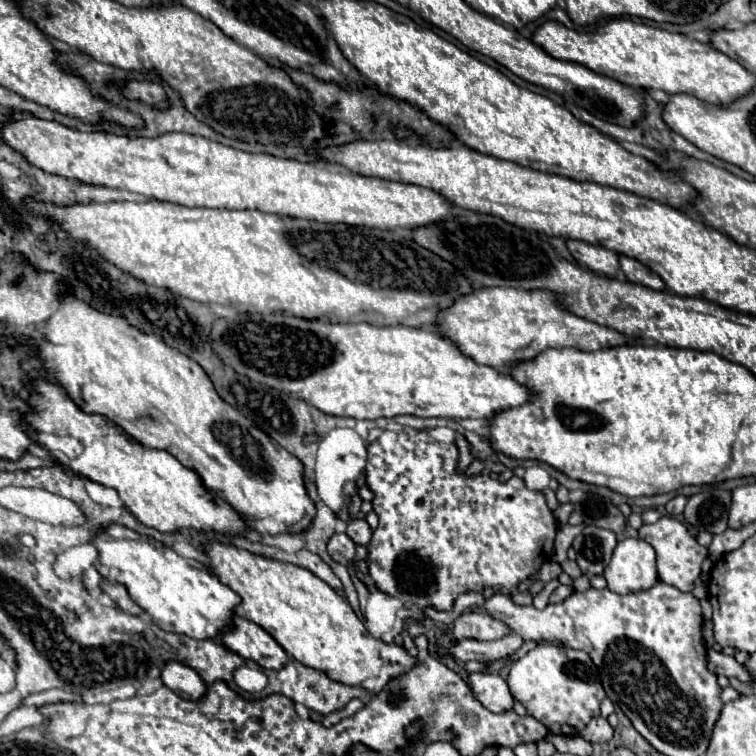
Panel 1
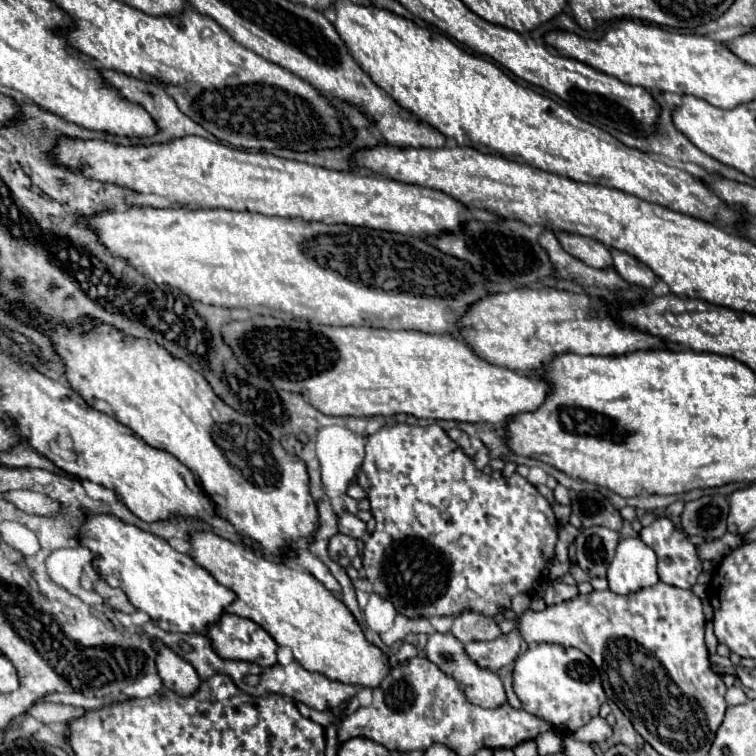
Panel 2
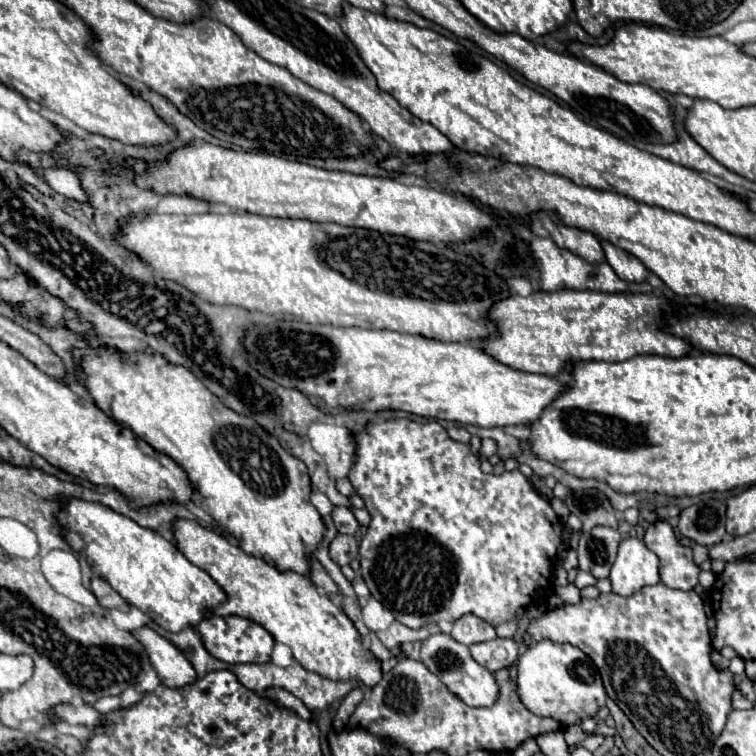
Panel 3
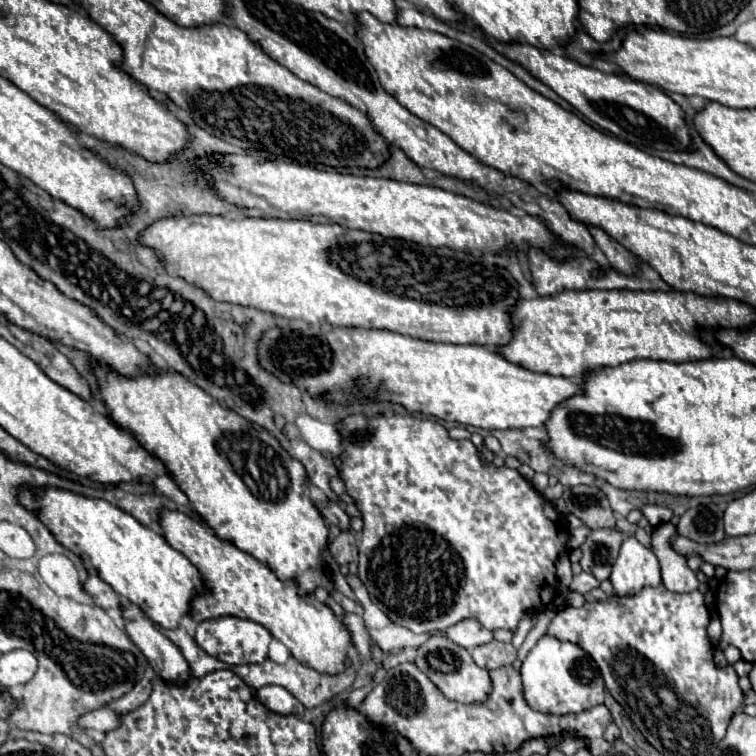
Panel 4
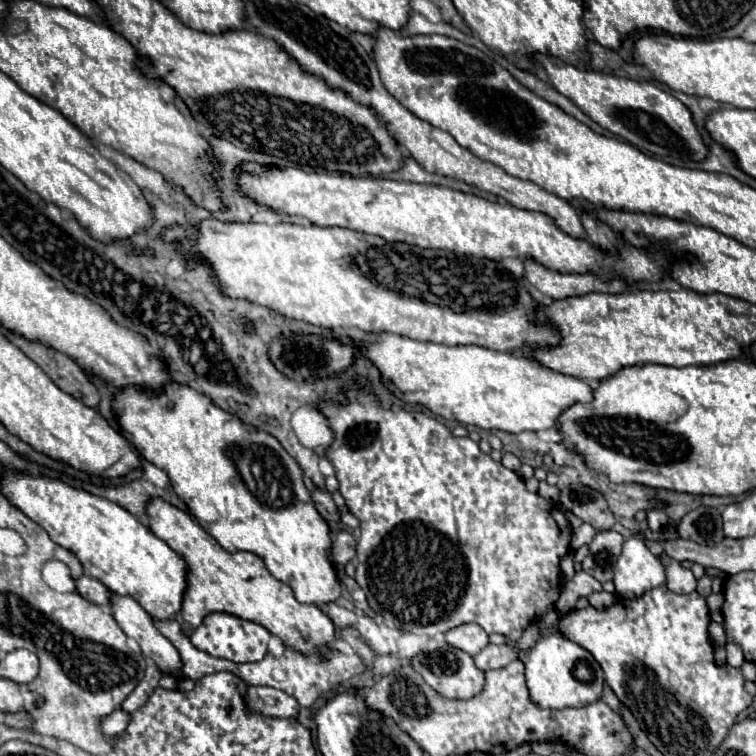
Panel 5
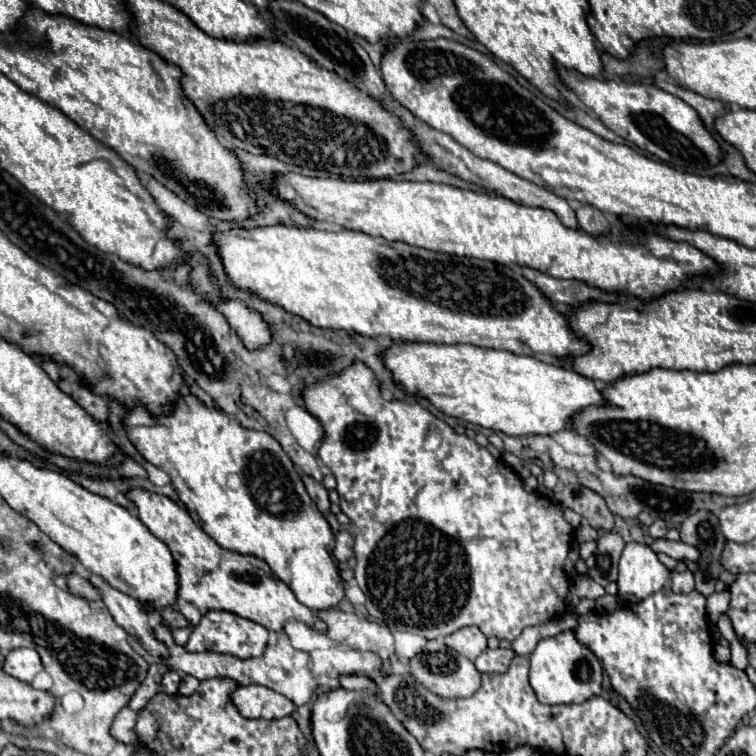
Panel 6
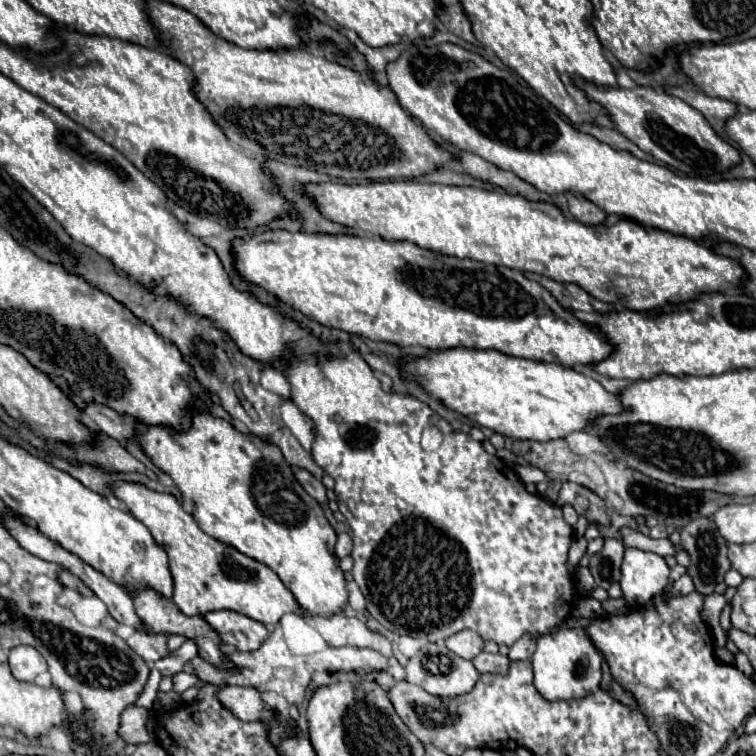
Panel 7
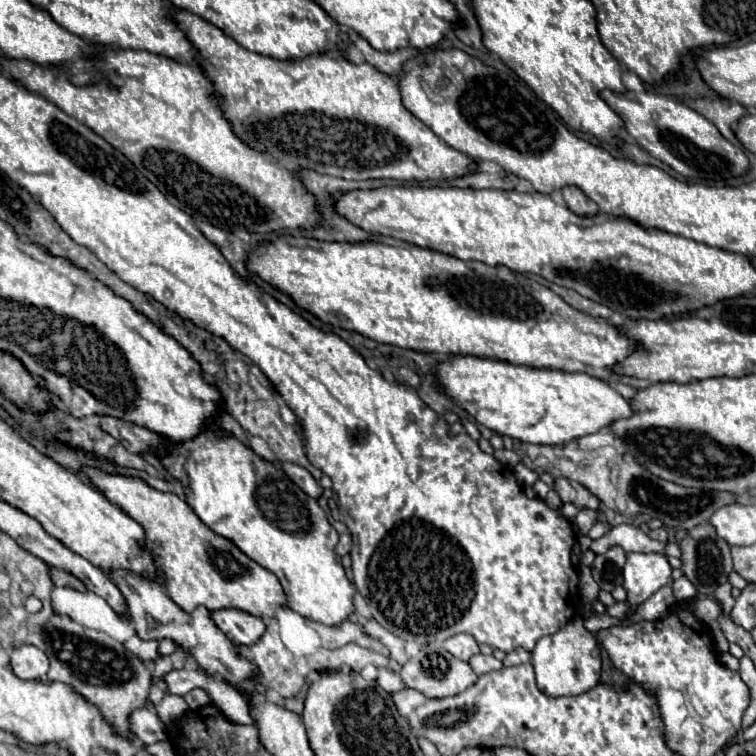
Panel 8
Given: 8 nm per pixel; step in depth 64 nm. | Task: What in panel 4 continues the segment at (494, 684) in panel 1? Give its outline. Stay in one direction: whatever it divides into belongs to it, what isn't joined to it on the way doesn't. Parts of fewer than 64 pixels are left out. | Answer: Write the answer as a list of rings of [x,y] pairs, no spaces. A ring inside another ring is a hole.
[[[444,634],[430,636],[418,648],[416,664],[450,700],[464,702],[464,704],[482,704],[484,700],[488,700],[488,692],[492,692],[492,680],[490,680],[488,670],[476,666],[470,652],[466,648],[460,648],[458,644],[452,644],[452,640],[448,640],[448,636],[444,636]]]

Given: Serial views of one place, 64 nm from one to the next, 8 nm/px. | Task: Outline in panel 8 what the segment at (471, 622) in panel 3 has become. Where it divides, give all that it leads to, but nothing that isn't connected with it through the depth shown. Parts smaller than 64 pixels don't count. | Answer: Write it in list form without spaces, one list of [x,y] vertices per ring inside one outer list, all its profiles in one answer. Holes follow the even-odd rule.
[[[456,634],[456,636],[448,638],[444,642],[444,648],[460,660],[470,660],[474,654],[480,652],[476,640],[472,640],[472,636],[468,636],[468,634]]]

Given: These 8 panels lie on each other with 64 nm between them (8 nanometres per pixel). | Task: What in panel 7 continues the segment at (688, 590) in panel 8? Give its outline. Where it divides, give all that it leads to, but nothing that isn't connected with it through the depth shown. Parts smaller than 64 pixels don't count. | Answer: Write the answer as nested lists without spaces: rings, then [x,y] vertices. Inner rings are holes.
[[[684,574],[672,582],[672,594],[674,596],[684,596],[684,594],[690,594],[692,590],[694,590],[694,584],[692,584],[692,578],[688,574]]]

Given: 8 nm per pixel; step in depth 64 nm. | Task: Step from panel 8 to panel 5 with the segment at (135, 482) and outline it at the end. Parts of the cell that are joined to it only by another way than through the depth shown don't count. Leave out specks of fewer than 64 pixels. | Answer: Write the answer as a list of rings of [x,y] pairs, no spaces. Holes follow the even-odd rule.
[[[160,498],[152,500],[146,512],[152,532],[188,564],[188,588],[182,602],[182,616],[194,628],[200,626],[204,616],[212,612],[226,612],[232,616],[240,616],[242,620],[262,624],[288,648],[304,656],[324,654],[328,644],[336,640],[336,628],[332,620],[316,604],[298,602],[292,588],[276,580],[256,554],[224,550],[200,524],[196,524],[190,514]]]

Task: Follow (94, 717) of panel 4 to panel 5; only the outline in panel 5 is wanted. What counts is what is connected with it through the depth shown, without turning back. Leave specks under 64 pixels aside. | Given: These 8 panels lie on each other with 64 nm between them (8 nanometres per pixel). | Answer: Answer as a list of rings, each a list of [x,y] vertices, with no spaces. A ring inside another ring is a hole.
[[[116,708],[112,714],[104,716],[104,724],[100,724],[100,730],[104,732],[104,736],[114,738],[114,736],[124,732],[124,728],[128,726],[128,720],[130,720],[130,714],[126,714],[124,710]]]

